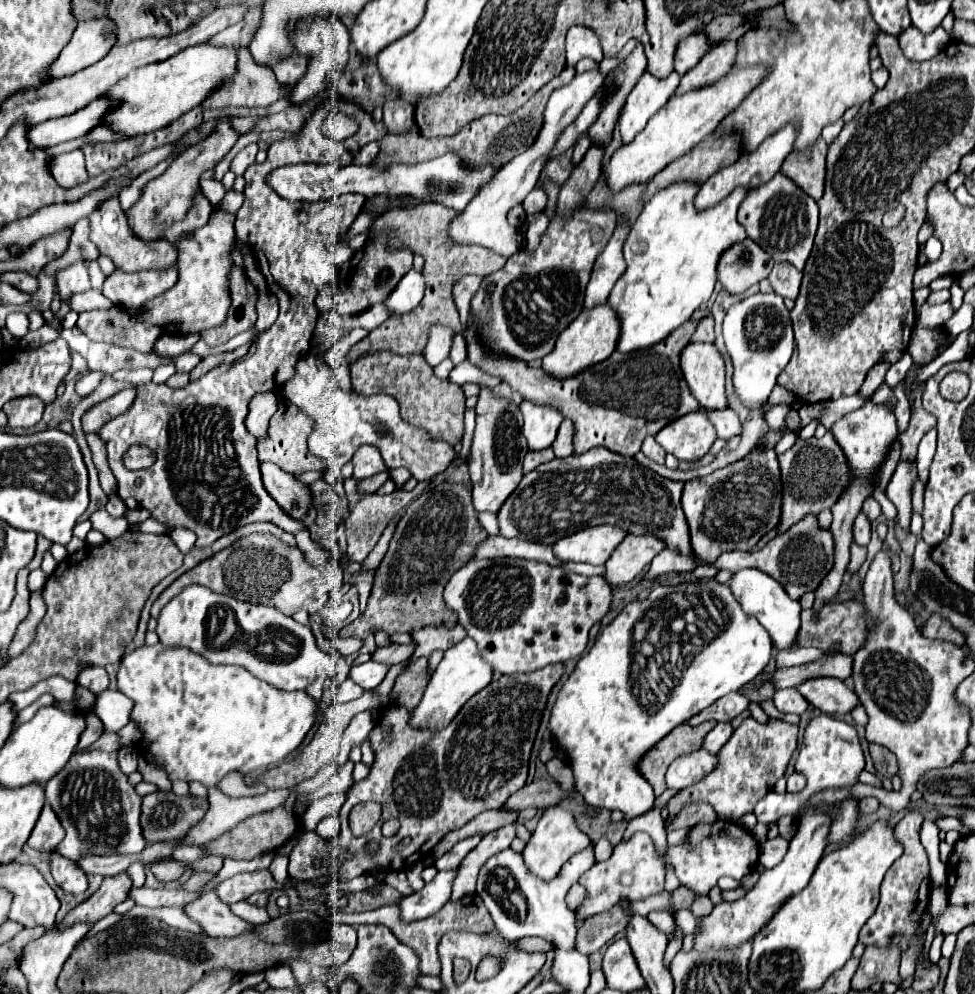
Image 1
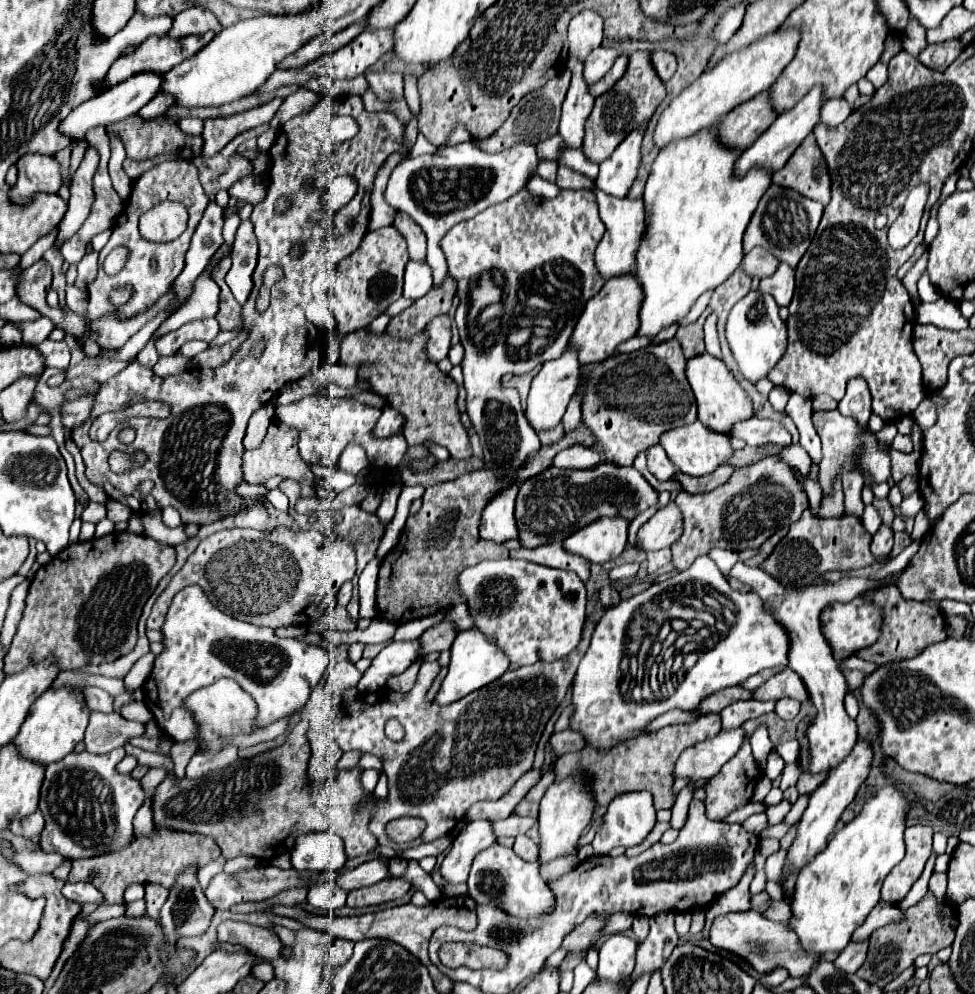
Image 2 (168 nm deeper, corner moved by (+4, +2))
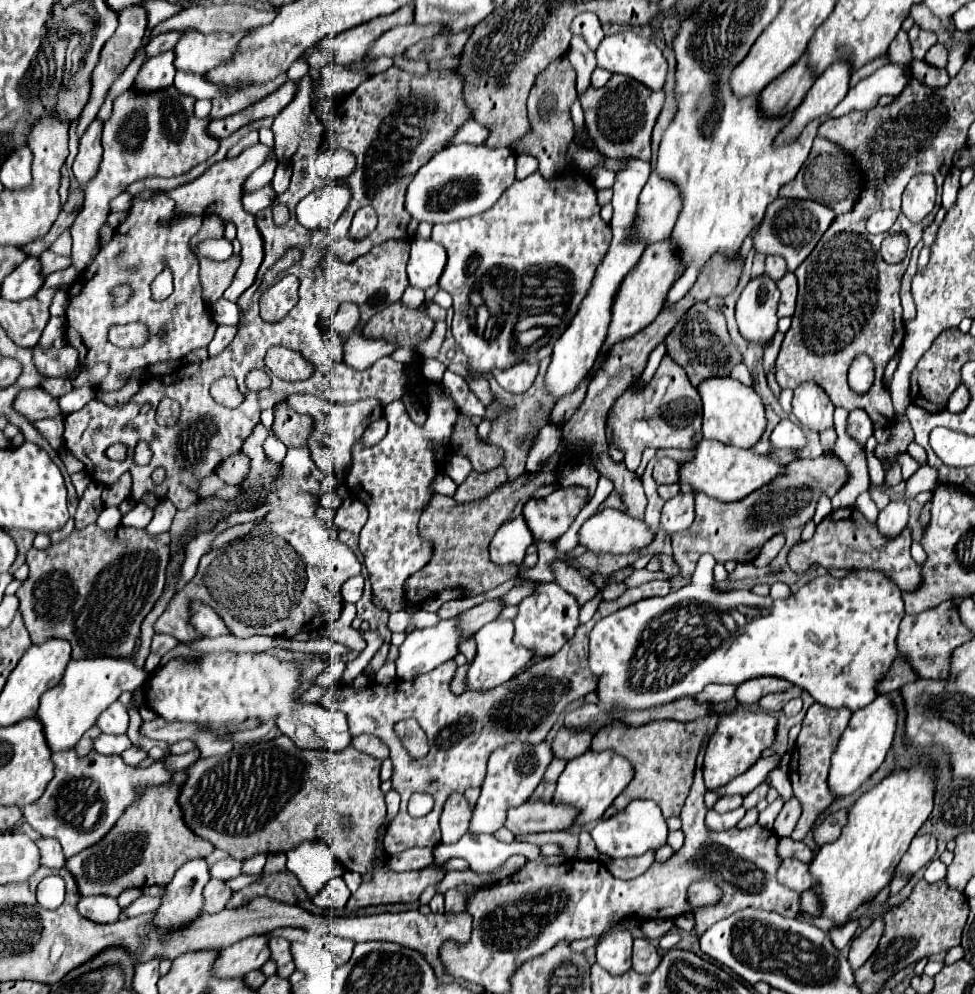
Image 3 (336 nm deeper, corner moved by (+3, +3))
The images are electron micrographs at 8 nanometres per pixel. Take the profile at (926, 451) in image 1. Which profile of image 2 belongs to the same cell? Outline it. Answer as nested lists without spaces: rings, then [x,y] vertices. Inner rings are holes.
[[[923,399],[912,414],[912,418],[920,428],[932,427],[937,420],[935,404],[930,399]]]

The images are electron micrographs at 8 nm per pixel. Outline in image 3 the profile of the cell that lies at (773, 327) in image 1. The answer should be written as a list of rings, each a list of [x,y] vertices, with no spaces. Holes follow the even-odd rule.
[[[759,275],[757,279],[751,279],[747,287],[743,289],[739,301],[737,301],[737,325],[741,337],[755,347],[767,347],[773,341],[773,335],[777,333],[777,303],[779,303],[779,291],[773,279],[767,275]]]

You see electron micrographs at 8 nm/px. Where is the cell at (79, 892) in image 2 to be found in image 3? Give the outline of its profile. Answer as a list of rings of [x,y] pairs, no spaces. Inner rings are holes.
[[[81,895],[77,903],[77,911],[97,923],[113,923],[119,919],[119,905],[117,899],[107,897],[107,895]]]

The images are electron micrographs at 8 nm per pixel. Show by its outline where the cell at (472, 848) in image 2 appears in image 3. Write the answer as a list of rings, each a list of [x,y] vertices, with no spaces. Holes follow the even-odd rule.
[[[513,743],[509,747],[493,751],[489,757],[489,767],[487,767],[487,777],[481,787],[479,801],[473,809],[473,817],[469,821],[469,833],[479,835],[479,833],[495,833],[497,829],[503,827],[507,811],[511,807],[517,807],[529,799],[529,795],[535,791],[535,787],[541,783],[543,773],[553,759],[551,747],[545,743],[539,743],[537,747],[525,747],[521,743]]]

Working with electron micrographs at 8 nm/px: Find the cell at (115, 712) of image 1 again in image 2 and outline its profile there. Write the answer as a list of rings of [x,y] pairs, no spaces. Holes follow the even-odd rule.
[[[130,702],[128,706],[122,708],[122,716],[126,720],[136,720],[136,718],[152,718],[152,714],[148,712],[148,706],[144,702]]]

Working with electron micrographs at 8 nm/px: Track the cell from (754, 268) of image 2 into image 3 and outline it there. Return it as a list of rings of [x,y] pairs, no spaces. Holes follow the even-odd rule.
[[[767,255],[765,257],[765,273],[777,281],[781,279],[781,275],[785,275],[787,267],[785,267],[785,259],[783,257],[777,257],[777,255]]]

